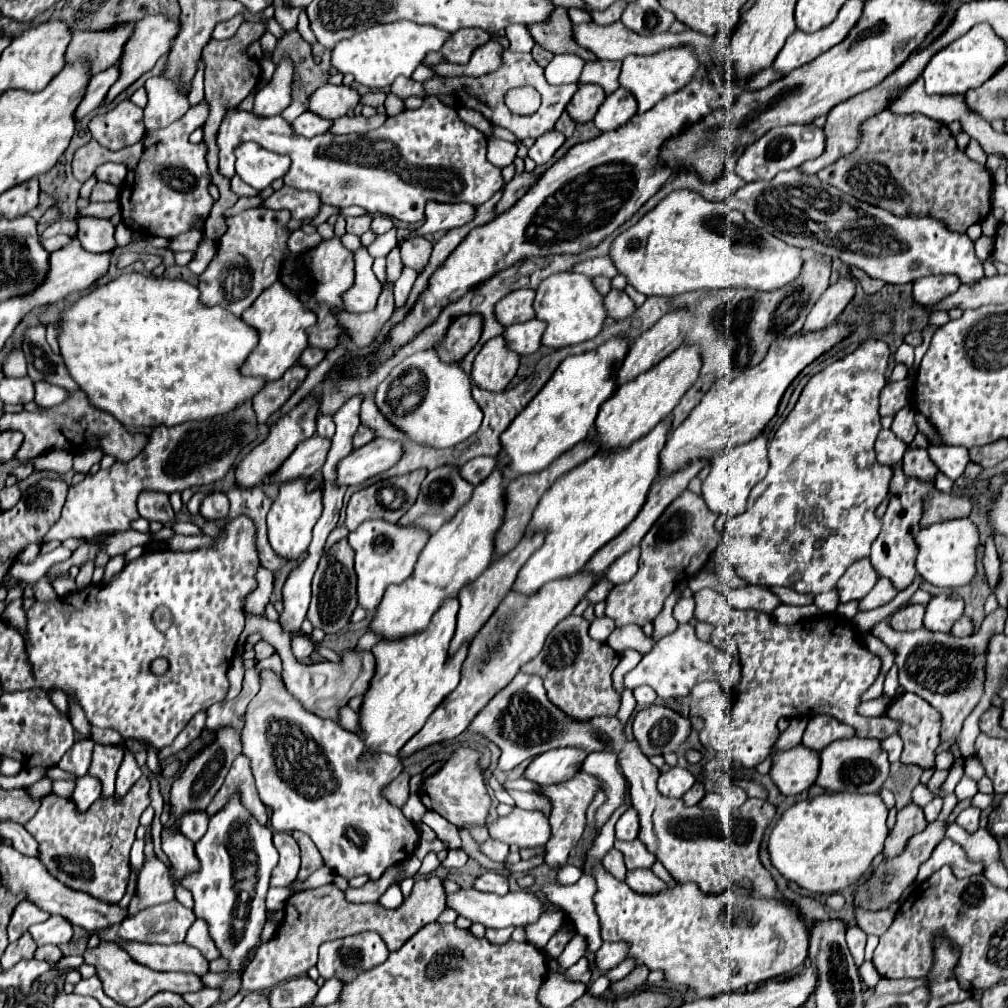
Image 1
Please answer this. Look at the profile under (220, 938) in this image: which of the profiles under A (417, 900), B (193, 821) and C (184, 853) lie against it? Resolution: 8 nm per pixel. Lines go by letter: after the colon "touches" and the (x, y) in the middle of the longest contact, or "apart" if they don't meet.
A: touches (240, 978)
B: touches (205, 832)
C: touches (198, 862)

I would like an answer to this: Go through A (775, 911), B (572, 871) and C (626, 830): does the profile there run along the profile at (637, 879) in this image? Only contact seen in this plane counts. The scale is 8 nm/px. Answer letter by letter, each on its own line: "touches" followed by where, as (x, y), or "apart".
A: touches (644, 893)
B: apart
C: apart

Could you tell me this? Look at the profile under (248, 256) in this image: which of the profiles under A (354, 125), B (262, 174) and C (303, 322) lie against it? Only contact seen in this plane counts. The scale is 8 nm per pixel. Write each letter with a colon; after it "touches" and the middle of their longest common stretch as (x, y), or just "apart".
A: apart
B: apart
C: touches (259, 295)

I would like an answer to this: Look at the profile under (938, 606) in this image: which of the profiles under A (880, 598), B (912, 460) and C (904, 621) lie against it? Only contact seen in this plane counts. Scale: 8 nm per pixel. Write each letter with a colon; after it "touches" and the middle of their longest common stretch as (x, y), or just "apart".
A: apart
B: apart
C: touches (923, 616)

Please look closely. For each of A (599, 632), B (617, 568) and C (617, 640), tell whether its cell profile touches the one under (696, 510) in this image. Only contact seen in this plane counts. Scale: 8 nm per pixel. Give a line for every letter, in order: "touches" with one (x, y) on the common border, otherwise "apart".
A: touches (611, 618)
B: touches (637, 568)
C: touches (630, 624)

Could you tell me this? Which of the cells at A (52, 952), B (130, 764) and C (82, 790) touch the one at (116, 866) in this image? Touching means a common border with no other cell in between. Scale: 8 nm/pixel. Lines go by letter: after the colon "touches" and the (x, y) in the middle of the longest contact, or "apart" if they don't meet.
A: apart
B: touches (129, 788)
C: touches (77, 806)

